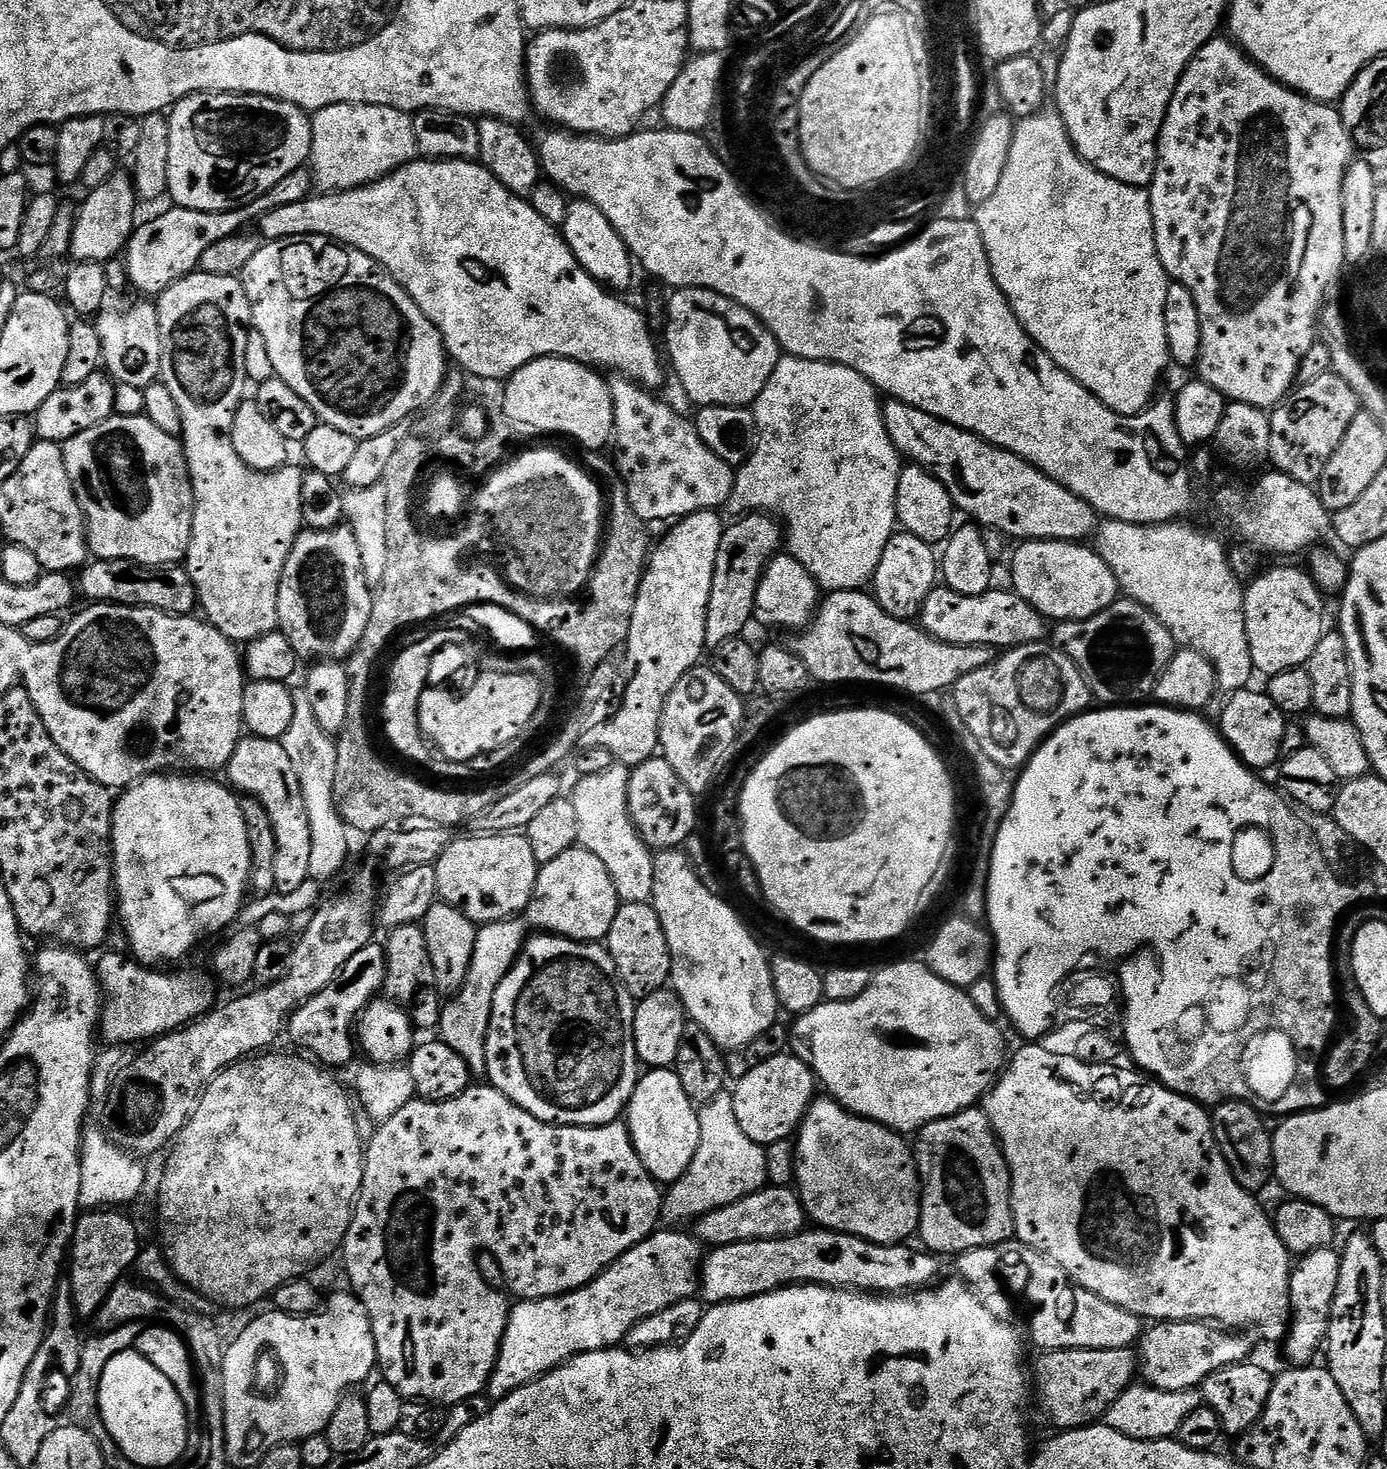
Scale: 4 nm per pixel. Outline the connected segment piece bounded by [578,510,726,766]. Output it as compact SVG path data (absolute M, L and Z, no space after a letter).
M719 511L695 512L675 521L664 536L660 545L655 545L649 555L644 576L640 580L638 598L630 618L630 630L626 641L626 656L636 663L632 672L632 681L624 692L624 701L612 717L601 719L590 730L586 730L578 741L581 749L602 746L619 763L635 766L653 759L660 746L660 723L662 712L674 686L681 678L701 663L700 655L706 652L706 610L710 606L710 586L714 586L714 562L718 562L718 550L722 546L722 534L726 520Z

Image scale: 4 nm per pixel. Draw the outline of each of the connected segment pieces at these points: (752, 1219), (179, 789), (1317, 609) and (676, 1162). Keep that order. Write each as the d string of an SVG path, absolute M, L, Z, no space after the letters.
M765 1186L754 1194L746 1194L746 1198L738 1198L738 1202L730 1202L728 1206L705 1212L695 1221L694 1235L708 1246L746 1240L772 1240L775 1236L794 1236L805 1231L804 1220L806 1221L804 1203L795 1187Z
M157 774L143 776L136 784L130 784L115 797L112 806L112 867L114 869L114 896L118 901L118 920L124 923L128 935L131 955L137 961L152 966L155 960L178 960L186 955L199 940L207 938L211 932L220 932L227 924L236 920L244 895L249 895L252 879L252 851L246 830L246 818L241 801L236 801L237 793L231 787L219 784L216 778L205 778L200 774Z
M1284 564L1281 568L1268 568L1256 581L1250 583L1244 589L1244 613L1246 614L1246 638L1250 642L1250 658L1252 659L1253 669L1257 673L1264 672L1265 677L1273 676L1274 674L1282 674L1282 670L1290 670L1291 668L1302 668L1307 665L1310 654L1314 654L1314 649L1318 647L1318 642L1324 637L1326 625L1324 625L1324 599L1325 593L1316 585L1312 579L1311 571L1305 570L1303 567L1291 568L1290 565Z
M654 1068L637 1079L636 1089L626 1109L626 1123L636 1153L655 1180L661 1185L671 1186L675 1180L682 1178L682 1174L686 1174L698 1150L700 1113L686 1094L675 1070Z

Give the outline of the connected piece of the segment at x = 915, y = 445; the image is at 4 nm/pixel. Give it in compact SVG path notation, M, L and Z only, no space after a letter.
M888 402L883 405L882 411L884 425L896 451L911 463L932 471L948 487L953 505L959 511L961 508L968 515L965 517L971 518L977 525L985 529L993 528L996 532L1005 532L1006 535L1013 536L1016 542L1026 540L1084 542L1097 531L1098 514L1092 507L1082 498L1078 498L1078 494L1066 490L1066 486L1054 482L1046 473L1022 457L1015 456L1013 452L999 448L996 444L989 444L981 436L965 432L963 428L957 428L956 425L941 420L938 416L931 416L921 408L912 408L909 404Z

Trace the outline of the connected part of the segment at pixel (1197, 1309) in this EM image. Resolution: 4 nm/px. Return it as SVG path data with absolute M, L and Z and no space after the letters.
M1028 1042L1011 1053L1010 1059L1003 1072L996 1077L995 1084L985 1095L982 1101L982 1110L990 1118L992 1129L996 1132L996 1137L1000 1139L1000 1149L1004 1152L1004 1157L1008 1163L1008 1169L1012 1172L1012 1213L1014 1214L1014 1226L1016 1227L1015 1239L1022 1244L1028 1244L1032 1248L1043 1252L1045 1256L1051 1258L1056 1264L1063 1266L1068 1273L1073 1285L1090 1290L1108 1302L1114 1302L1116 1306L1122 1306L1131 1312L1138 1314L1148 1322L1163 1322L1166 1320L1203 1320L1205 1322L1215 1322L1229 1330L1248 1330L1244 1328L1257 1328L1260 1336L1264 1340L1283 1341L1288 1335L1290 1321L1292 1319L1292 1302L1290 1300L1290 1278L1294 1267L1293 1257L1290 1255L1288 1247L1278 1238L1276 1225L1273 1217L1264 1213L1262 1205L1256 1201L1257 1197L1253 1193L1247 1192L1234 1178L1230 1166L1226 1162L1224 1155L1220 1153L1220 1147L1216 1144L1216 1136L1212 1132L1212 1118L1206 1111L1205 1105L1197 1104L1188 1096L1180 1096L1176 1092L1164 1092L1164 1088L1156 1088L1156 1084L1148 1084L1148 1080L1140 1080L1140 1076L1132 1076L1132 1072L1116 1072L1112 1068L1084 1068L1084 1064L1076 1064L1073 1060L1060 1060L1060 1056L1048 1056L1048 1052L1040 1052L1039 1046L1035 1042Z

